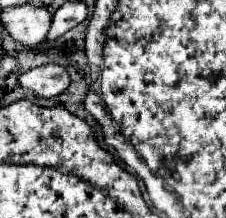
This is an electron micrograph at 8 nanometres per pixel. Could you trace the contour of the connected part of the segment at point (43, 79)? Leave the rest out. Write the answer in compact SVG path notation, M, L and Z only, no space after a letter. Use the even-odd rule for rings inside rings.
M46 63L40 67L34 67L18 77L20 85L34 91L38 97L52 99L60 93L64 93L70 85L68 69L56 63Z

